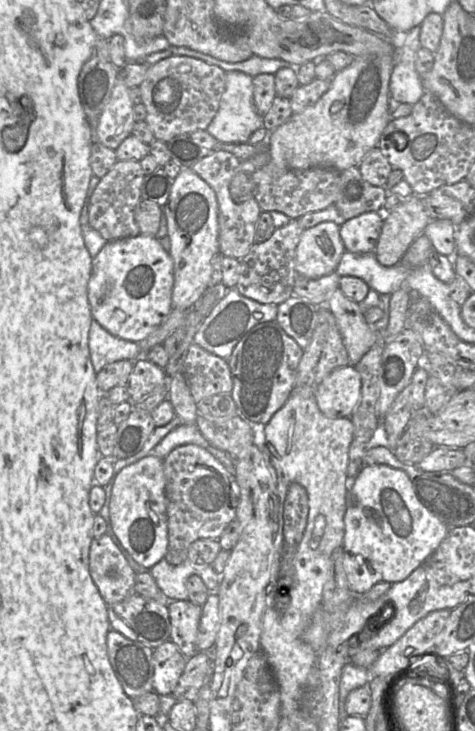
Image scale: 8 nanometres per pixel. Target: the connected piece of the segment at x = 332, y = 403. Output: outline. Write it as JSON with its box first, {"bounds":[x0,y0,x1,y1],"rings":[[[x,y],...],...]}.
{"bounds":[315,365,361,419],"rings":[[[352,365],[333,370],[315,386],[317,405],[331,419],[351,417],[360,396],[361,377]]]}

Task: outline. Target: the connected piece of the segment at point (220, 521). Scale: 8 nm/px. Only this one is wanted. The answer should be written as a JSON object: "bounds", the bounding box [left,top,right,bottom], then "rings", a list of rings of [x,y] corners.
{"bounds":[163,444,240,550],"rings":[[[196,444],[177,446],[163,461],[169,548],[187,550],[198,539],[219,539],[226,526],[236,519],[240,487],[235,475]]]}

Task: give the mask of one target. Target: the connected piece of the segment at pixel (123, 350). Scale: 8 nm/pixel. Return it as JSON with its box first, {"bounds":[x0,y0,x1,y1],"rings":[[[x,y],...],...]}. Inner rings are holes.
{"bounds":[88,319,142,374],"rings":[[[94,319],[89,329],[88,347],[95,374],[107,364],[120,360],[136,361],[142,356],[138,343],[110,334]]]}

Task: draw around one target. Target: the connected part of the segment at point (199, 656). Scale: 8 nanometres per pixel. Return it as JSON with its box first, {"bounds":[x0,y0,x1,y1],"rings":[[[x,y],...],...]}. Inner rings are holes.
{"bounds":[172,652,213,702],"rings":[[[197,652],[186,659],[186,665],[179,678],[172,696],[177,701],[194,702],[201,687],[211,682],[213,674],[213,658],[211,652]]]}

